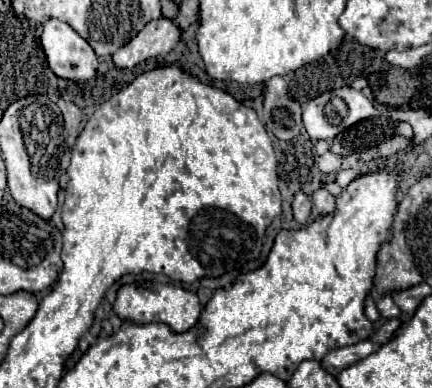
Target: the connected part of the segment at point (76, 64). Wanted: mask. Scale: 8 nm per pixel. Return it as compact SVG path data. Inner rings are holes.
M51 18L43 24L41 48L55 76L71 82L89 82L97 78L97 56L69 24Z

